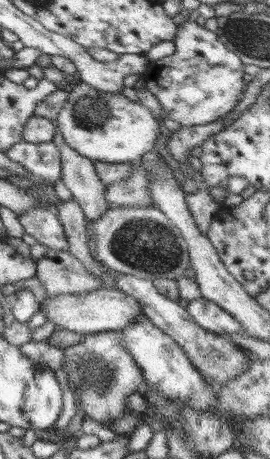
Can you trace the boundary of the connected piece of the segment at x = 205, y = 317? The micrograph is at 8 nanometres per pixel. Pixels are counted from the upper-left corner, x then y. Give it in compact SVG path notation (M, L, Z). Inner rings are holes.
M204 297L197 298L196 300L189 301L185 307L188 310L194 322L205 328L208 332L220 334L244 334L250 336L248 332L242 330L240 322L236 320L232 314L228 314L224 308L220 308L218 304L214 304L211 300Z

